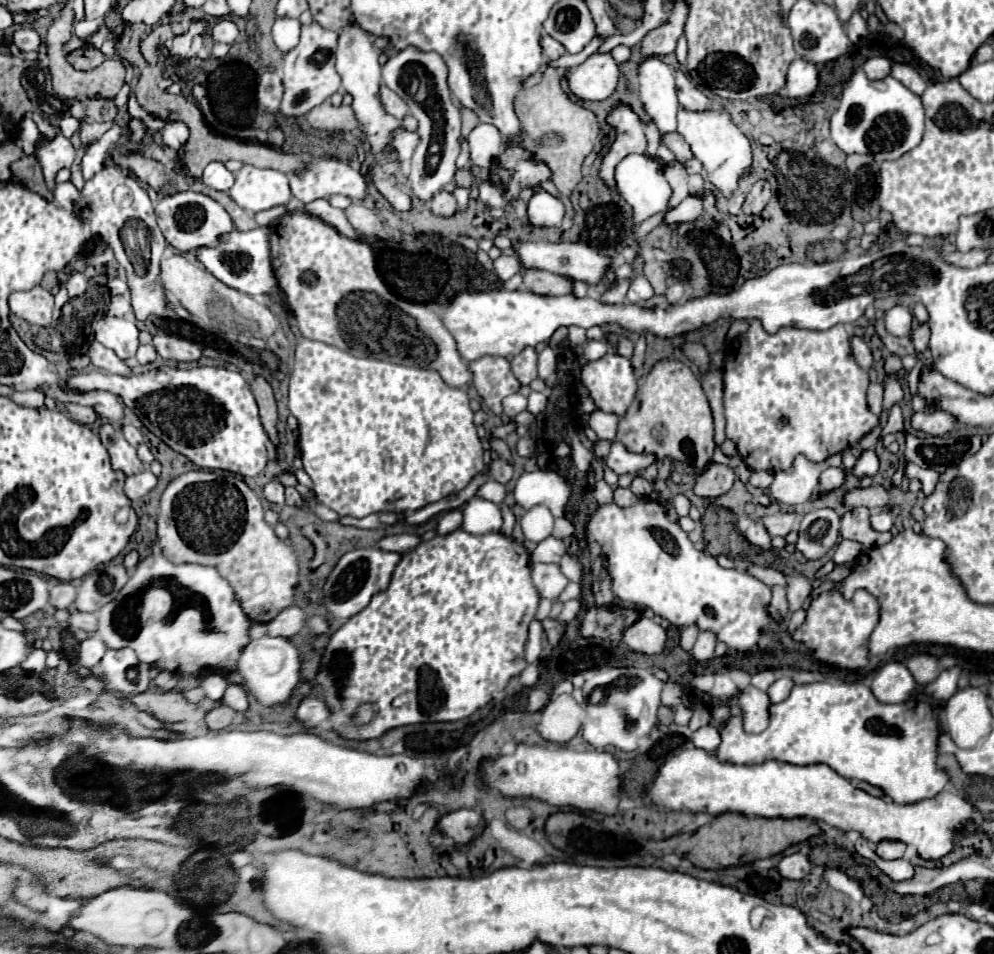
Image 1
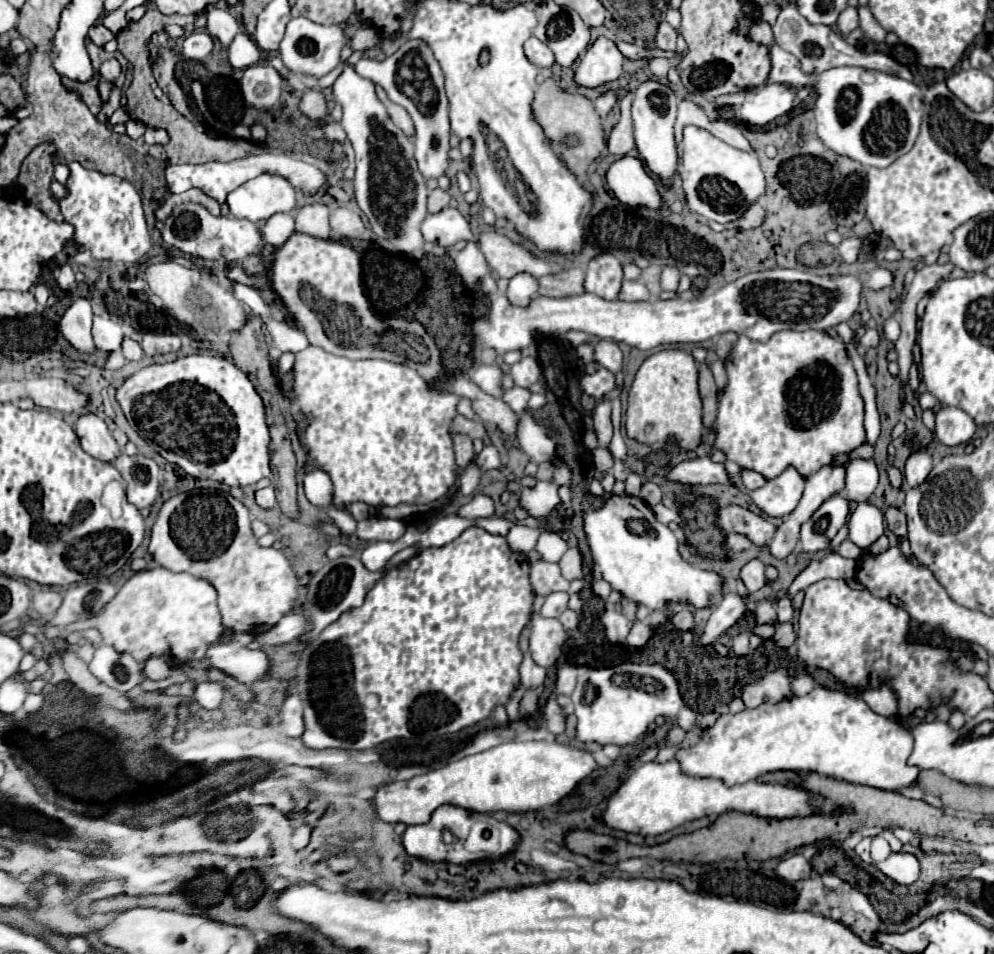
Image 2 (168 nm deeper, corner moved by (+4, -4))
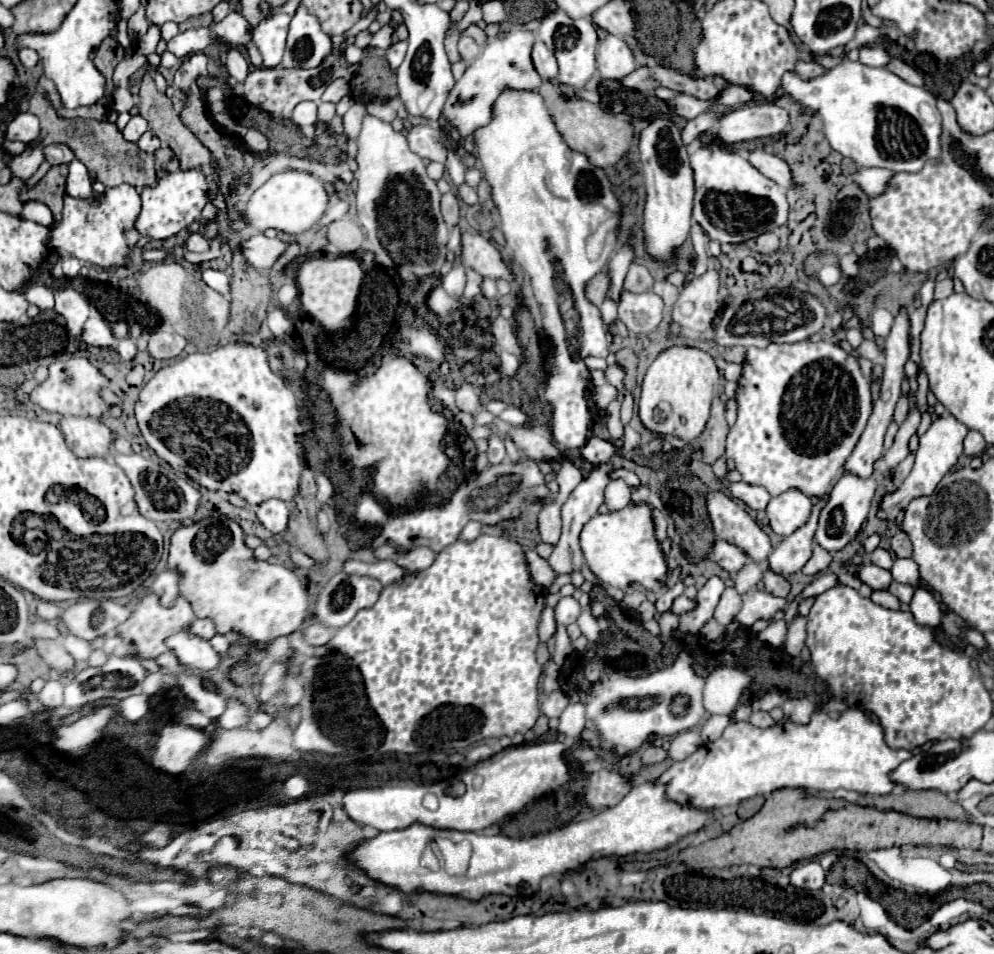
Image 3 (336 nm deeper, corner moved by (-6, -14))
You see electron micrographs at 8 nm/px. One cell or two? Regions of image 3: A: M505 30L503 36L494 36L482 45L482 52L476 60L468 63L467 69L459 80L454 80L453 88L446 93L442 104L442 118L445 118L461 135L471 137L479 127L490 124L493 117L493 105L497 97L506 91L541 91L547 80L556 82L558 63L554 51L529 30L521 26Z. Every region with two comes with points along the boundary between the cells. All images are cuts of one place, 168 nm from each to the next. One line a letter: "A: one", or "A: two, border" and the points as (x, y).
A: two, border (536, 39), (531, 48), (531, 61), (543, 83)

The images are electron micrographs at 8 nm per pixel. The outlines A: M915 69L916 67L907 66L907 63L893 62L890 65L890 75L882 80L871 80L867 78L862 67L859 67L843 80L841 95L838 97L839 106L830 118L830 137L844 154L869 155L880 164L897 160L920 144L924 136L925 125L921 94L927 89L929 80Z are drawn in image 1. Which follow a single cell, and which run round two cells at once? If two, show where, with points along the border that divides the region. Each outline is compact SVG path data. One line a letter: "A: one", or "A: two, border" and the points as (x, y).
A: two, border (890, 75), (898, 79), (920, 97)

